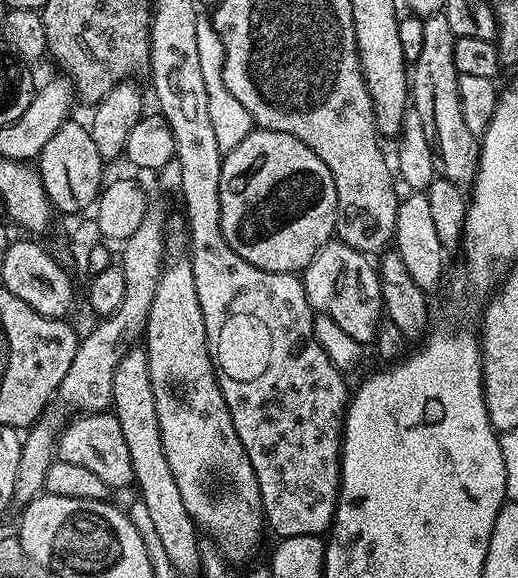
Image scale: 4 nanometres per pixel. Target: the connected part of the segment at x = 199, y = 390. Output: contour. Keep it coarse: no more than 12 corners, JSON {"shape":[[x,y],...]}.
{"shape":[[188,256],[145,324],[183,507],[230,562],[266,524],[213,372]]}

